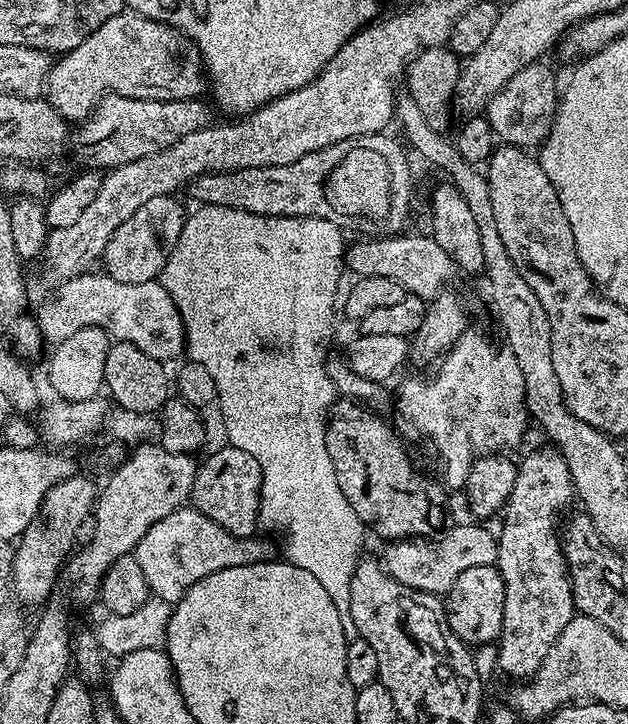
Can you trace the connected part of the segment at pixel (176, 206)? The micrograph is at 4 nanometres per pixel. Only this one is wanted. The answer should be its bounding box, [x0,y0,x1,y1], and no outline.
[102,195,186,284]

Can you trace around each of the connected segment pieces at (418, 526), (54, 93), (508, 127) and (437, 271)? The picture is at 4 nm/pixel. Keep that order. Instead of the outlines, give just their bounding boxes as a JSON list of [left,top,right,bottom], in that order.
[[324,398,445,542],[46,10,206,122],[484,60,560,150],[343,234,454,302]]

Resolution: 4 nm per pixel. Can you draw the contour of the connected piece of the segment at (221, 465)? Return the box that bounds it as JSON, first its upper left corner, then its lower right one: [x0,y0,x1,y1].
[190,447,262,536]

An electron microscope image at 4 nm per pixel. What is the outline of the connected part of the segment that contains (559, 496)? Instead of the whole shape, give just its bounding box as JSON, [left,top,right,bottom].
[495,447,576,682]

